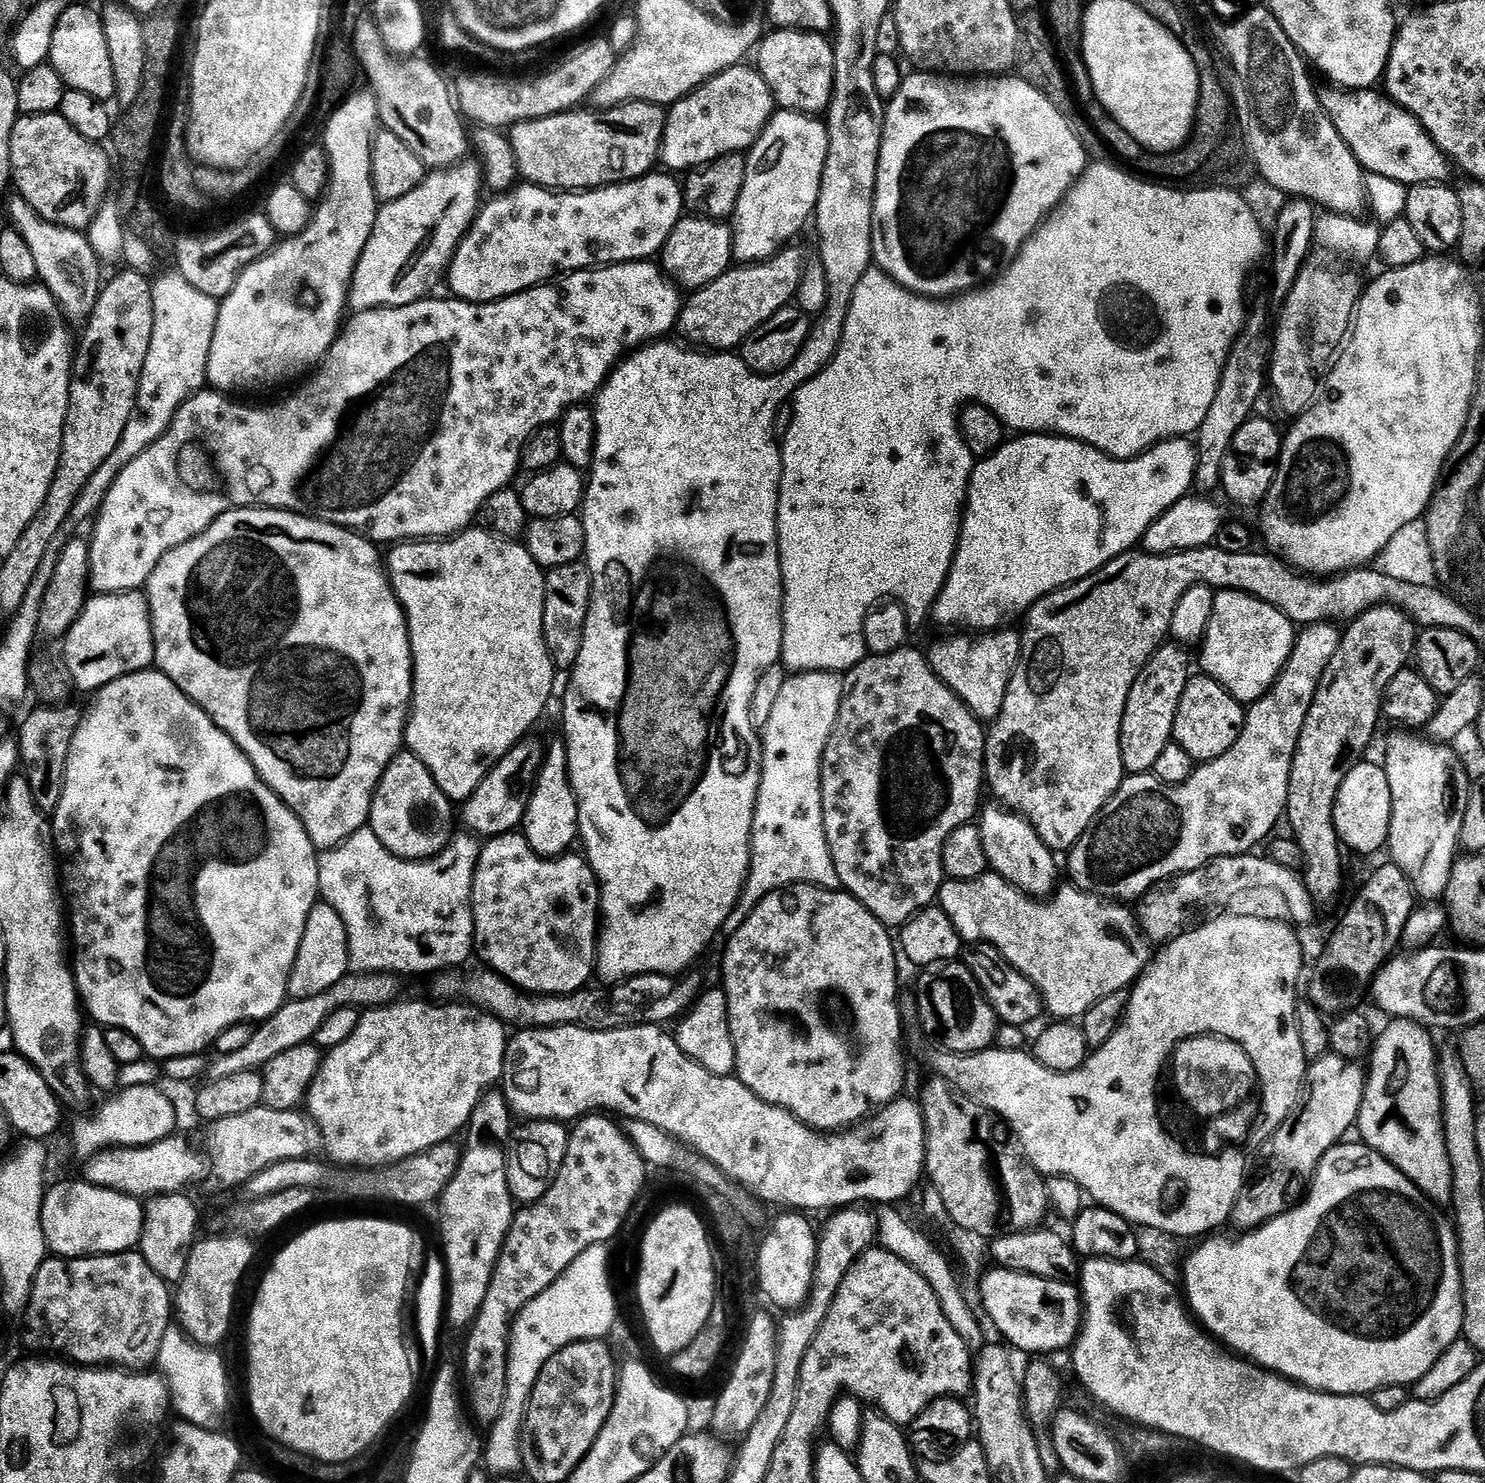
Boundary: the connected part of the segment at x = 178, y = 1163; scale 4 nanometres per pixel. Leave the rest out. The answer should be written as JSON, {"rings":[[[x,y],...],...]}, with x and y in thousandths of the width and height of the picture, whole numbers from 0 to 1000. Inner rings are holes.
{"rings":[[[122,765],[112,766],[98,774],[69,774],[59,780],[59,785],[55,790],[59,798],[77,804],[84,804],[86,806],[102,808],[121,804],[126,798],[129,798],[137,790],[137,782],[127,772],[127,769]]]}

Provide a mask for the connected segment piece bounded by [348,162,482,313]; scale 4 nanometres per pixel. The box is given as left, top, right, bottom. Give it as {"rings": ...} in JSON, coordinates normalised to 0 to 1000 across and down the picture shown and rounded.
{"rings":[[[311,109],[306,113],[289,115],[286,122],[276,131],[273,131],[273,134],[259,138],[254,142],[249,163],[246,163],[246,169],[240,177],[237,193],[234,195],[234,208],[238,211],[248,210],[250,208],[267,208],[278,205],[286,202],[290,198],[288,196],[296,189],[300,188],[304,180],[304,175],[307,173],[307,169],[312,163],[312,158],[317,155],[325,140],[325,114],[323,110],[315,110]]]}

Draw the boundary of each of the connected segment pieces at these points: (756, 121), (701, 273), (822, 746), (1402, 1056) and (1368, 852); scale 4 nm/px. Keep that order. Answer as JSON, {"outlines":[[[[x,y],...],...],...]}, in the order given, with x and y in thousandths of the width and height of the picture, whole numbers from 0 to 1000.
{"outlines":[[[[496,45],[484,49],[476,54],[472,59],[468,59],[464,65],[460,65],[458,68],[449,73],[447,94],[444,96],[444,108],[448,111],[446,111],[448,114],[458,117],[461,115],[473,113],[479,108],[489,105],[492,102],[503,103],[509,94],[514,90],[514,86],[521,78],[520,61],[516,58],[516,55],[508,45],[501,45]]],[[[468,144],[461,145],[457,150],[457,152],[454,152],[451,160],[447,165],[446,171],[447,183],[457,189],[461,195],[463,194],[463,196],[468,196],[475,194],[478,190],[483,189],[487,183],[494,180],[493,158],[494,154],[490,150]]],[[[537,453],[529,458],[521,479],[513,490],[512,532],[506,552],[506,585],[498,608],[489,619],[488,629],[496,628],[510,608],[525,599],[533,596],[566,598],[555,559],[552,517],[568,473],[568,460],[562,453]]],[[[938,687],[926,699],[923,707],[924,718],[921,718],[919,740],[914,756],[915,768],[933,781],[949,796],[957,807],[962,806],[967,812],[977,813],[978,790],[972,770],[972,755],[970,748],[968,708],[964,705],[965,697],[952,688]]],[[[916,514],[909,519],[898,541],[898,557],[902,563],[903,570],[906,572],[911,572],[919,577],[924,577],[934,570],[937,551],[936,527],[933,525],[933,519],[929,514],[921,514]]]]}

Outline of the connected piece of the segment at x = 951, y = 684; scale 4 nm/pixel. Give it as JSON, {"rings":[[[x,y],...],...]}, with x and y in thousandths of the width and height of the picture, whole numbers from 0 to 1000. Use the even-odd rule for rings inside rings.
{"rings":[[[669,425],[662,428],[644,428],[642,432],[630,434],[624,440],[629,454],[653,477],[657,485],[667,487],[672,484],[679,461],[687,446],[688,427]]]}

